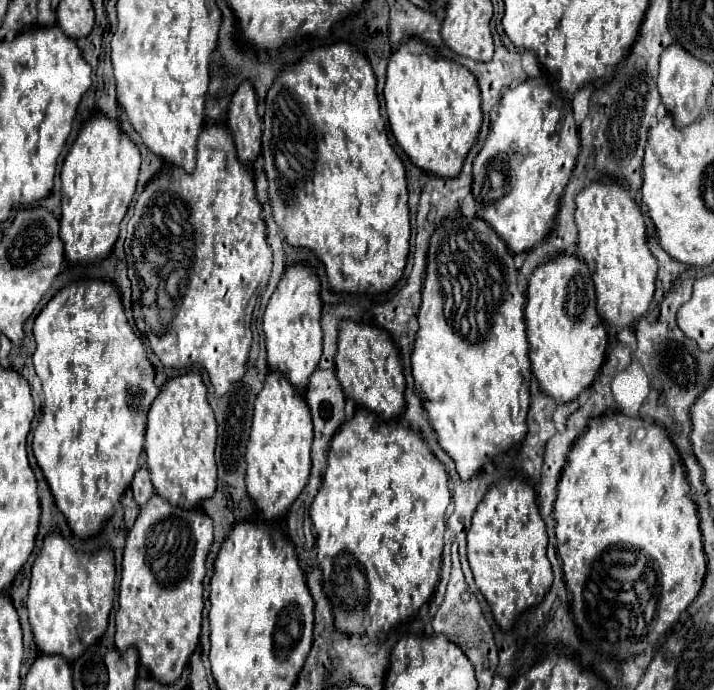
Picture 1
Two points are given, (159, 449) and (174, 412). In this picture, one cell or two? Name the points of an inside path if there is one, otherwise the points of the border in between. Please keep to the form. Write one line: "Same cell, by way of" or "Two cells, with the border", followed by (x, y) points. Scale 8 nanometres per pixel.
Same cell, by way of (168, 431)

